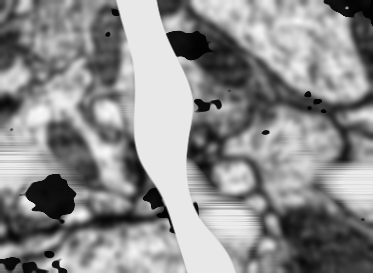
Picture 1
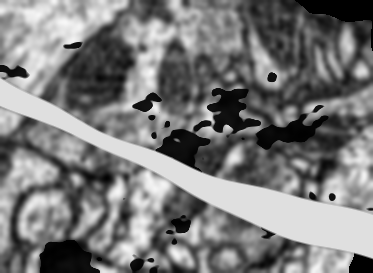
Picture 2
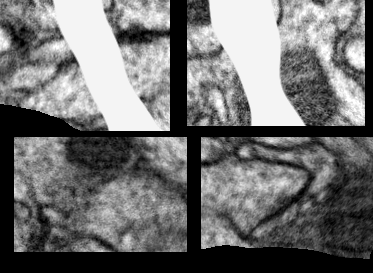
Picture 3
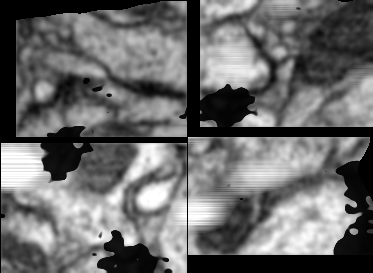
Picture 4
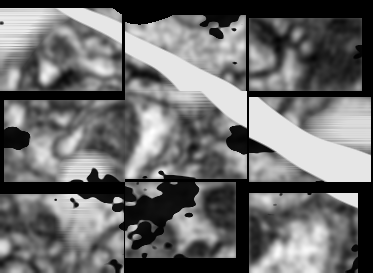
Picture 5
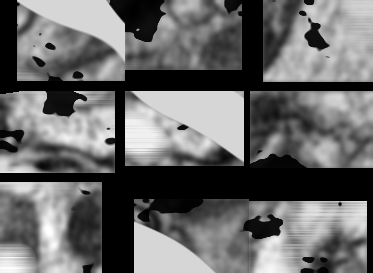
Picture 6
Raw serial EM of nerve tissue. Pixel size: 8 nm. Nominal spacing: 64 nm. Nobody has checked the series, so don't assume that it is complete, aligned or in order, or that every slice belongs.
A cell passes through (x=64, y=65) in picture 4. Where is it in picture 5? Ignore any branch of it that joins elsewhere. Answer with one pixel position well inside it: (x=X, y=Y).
(x=95, y=43)

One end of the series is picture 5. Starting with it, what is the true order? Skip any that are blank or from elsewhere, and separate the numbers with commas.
5, 3, 4, 1, 6, 2

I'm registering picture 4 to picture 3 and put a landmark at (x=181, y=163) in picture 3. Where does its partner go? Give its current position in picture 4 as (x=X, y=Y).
(x=309, y=216)

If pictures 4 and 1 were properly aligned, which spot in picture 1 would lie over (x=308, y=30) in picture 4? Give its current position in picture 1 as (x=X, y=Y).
(x=295, y=263)

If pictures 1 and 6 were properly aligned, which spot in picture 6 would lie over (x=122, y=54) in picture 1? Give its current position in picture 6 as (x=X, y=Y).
(x=42, y=250)

